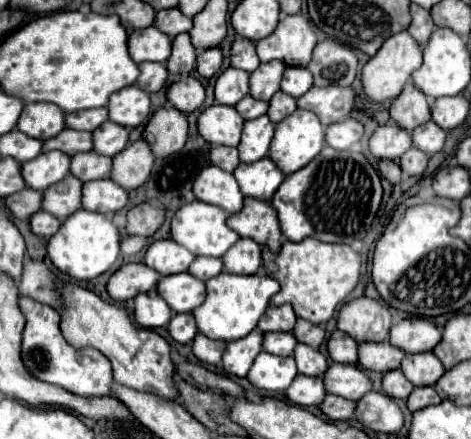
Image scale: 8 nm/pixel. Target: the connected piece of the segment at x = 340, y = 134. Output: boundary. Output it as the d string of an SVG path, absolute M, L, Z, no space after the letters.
M344 119L324 127L324 147L332 147L336 151L350 149L360 141L362 135L364 135L362 123L358 123L356 119Z

